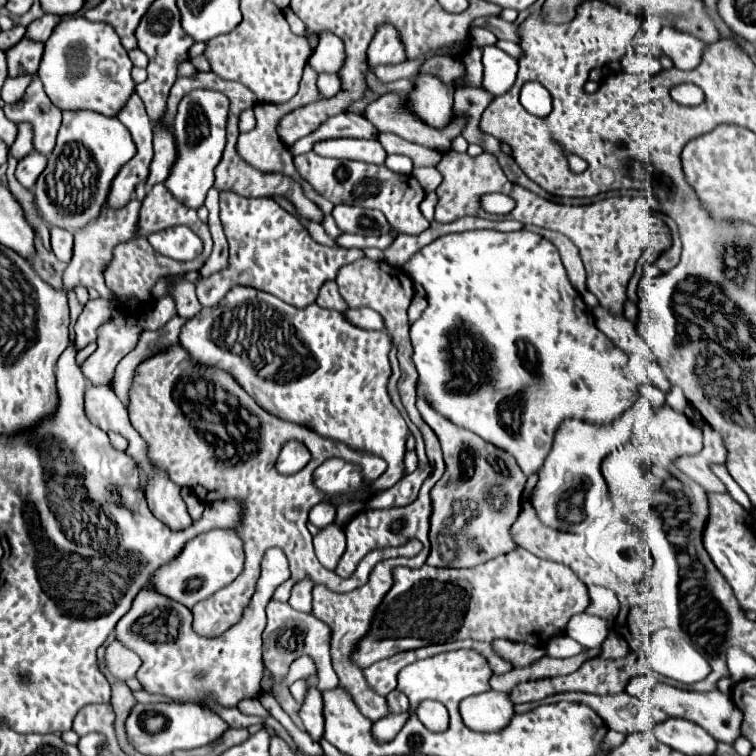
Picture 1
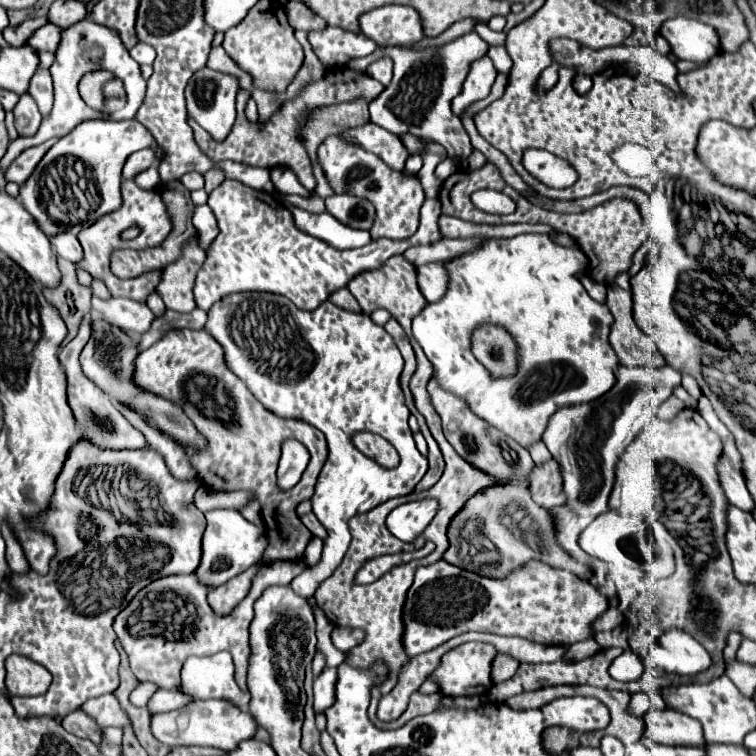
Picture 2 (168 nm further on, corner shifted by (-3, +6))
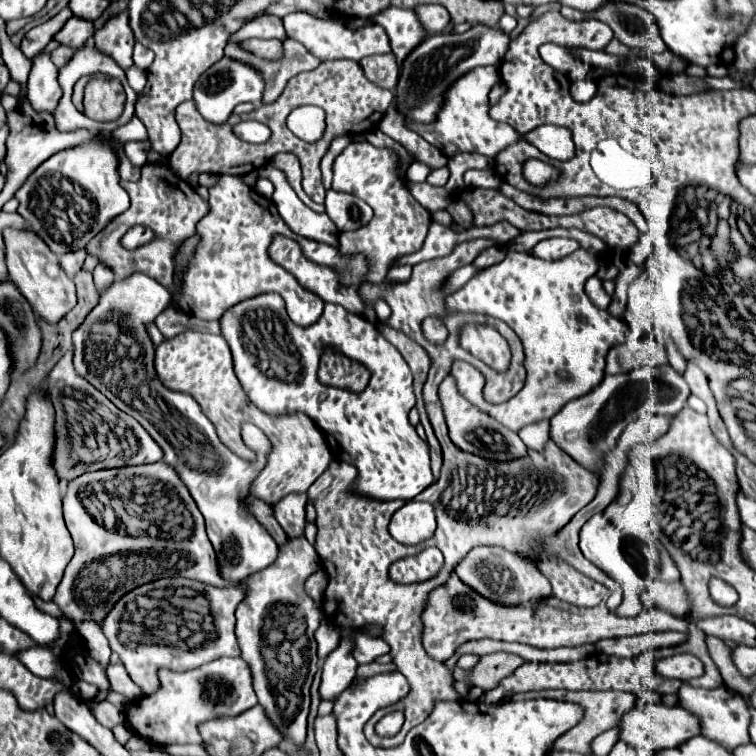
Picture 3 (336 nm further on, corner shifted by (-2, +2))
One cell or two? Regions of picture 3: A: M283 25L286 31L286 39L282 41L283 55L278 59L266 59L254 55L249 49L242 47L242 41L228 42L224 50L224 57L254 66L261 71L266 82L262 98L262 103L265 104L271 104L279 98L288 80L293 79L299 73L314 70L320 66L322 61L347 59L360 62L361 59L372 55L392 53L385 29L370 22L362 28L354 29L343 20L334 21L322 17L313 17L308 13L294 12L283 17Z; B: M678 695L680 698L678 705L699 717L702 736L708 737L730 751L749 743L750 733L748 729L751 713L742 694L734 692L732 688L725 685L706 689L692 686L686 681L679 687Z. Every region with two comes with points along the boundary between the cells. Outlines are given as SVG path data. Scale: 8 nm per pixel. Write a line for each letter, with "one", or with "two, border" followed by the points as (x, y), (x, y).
A: two, border (286, 37), (288, 36), (302, 43), (321, 61)
B: one

